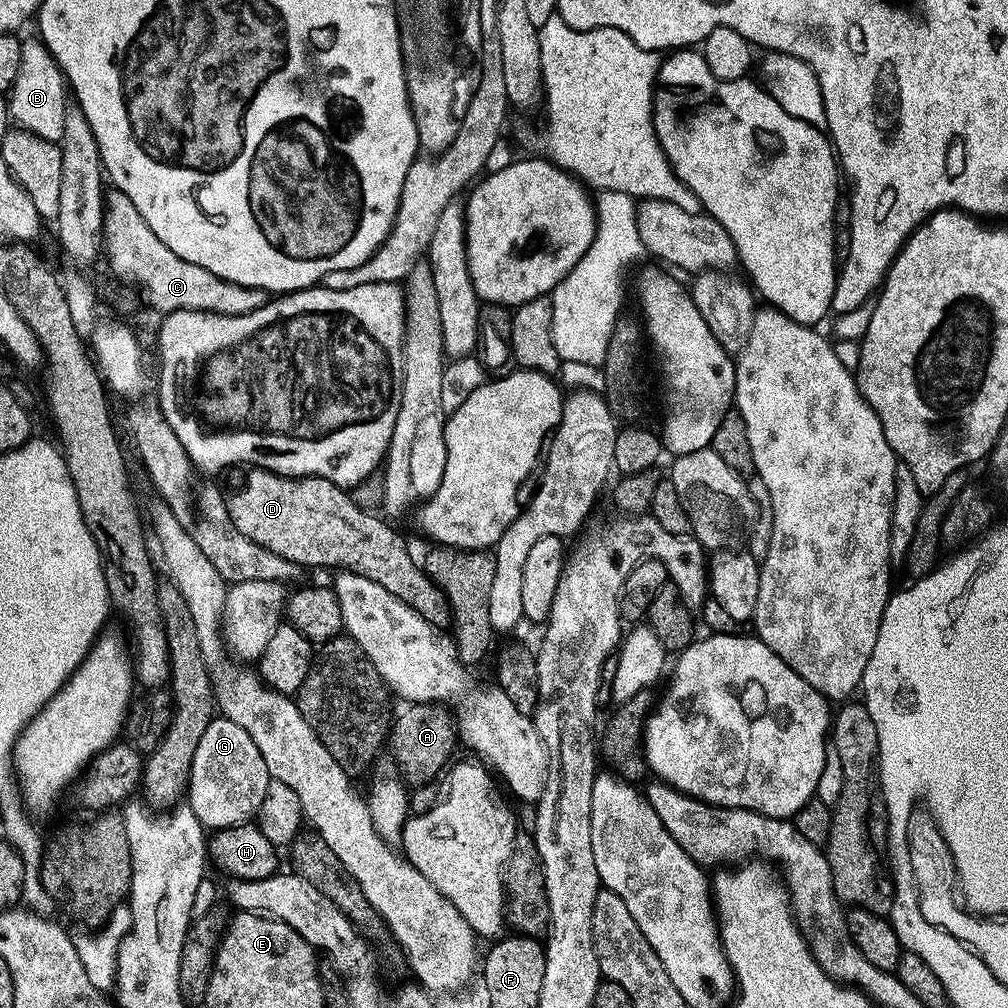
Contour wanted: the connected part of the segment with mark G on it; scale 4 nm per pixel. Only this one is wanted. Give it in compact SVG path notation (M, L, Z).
M223 716L213 717L194 750L186 800L208 830L249 823L260 811L271 776L250 734Z

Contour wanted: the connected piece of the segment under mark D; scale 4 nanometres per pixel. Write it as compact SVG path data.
M252 468L245 478L240 492L230 496L228 509L230 518L250 542L266 546L274 554L286 558L292 564L320 568L323 564L338 564L341 569L348 569L358 575L364 575L388 590L406 606L412 607L418 614L435 628L447 629L450 624L448 599L442 589L436 585L424 571L418 560L408 553L404 540L387 524L387 519L379 520L371 516L371 511L357 504L345 489L321 476L280 476L277 472L265 472L262 468Z

